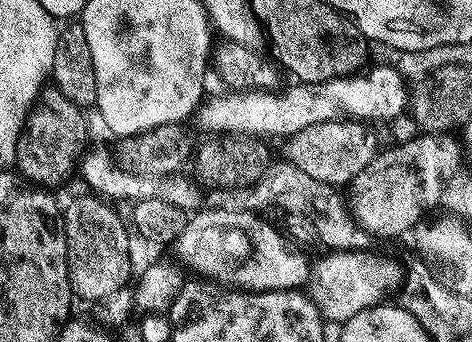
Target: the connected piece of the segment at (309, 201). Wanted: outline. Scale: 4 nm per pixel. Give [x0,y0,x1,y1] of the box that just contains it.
[208,159,370,247]

